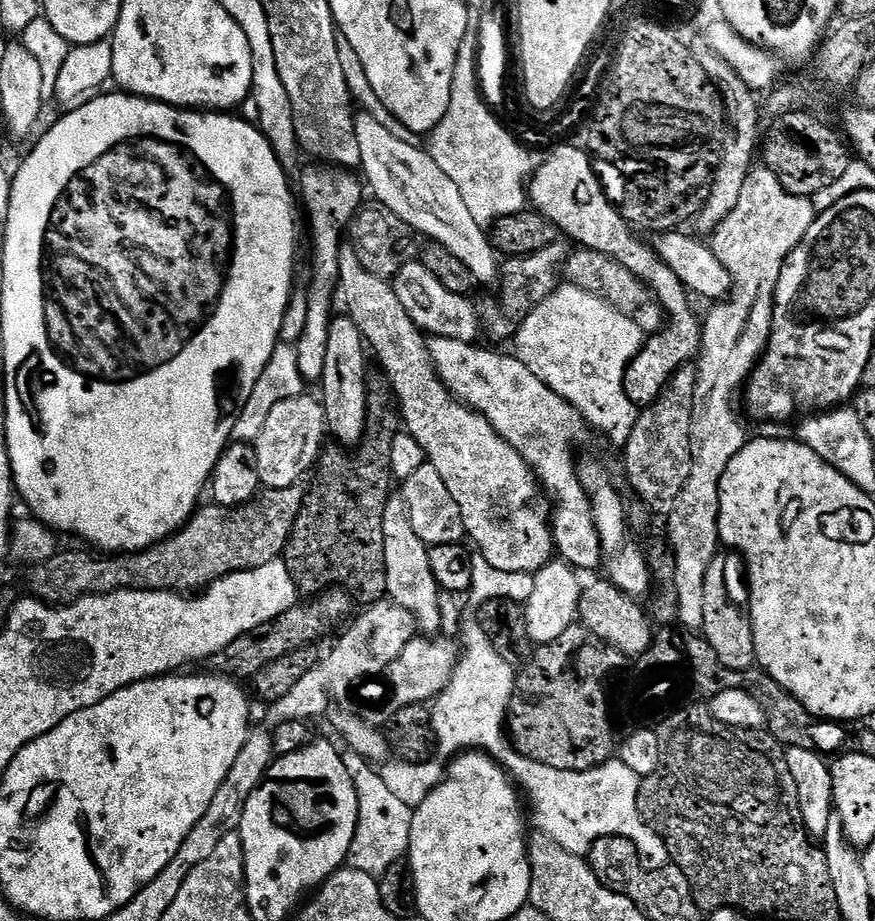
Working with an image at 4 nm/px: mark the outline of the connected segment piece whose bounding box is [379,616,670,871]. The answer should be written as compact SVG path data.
M475 617L469 619L462 626L462 649L456 661L455 670L451 680L439 693L430 708L430 730L434 732L434 755L428 759L417 762L392 760L385 763L379 771L386 790L395 795L399 801L410 809L416 809L428 797L443 780L447 765L456 756L465 751L481 751L485 755L500 764L509 774L509 777L522 789L523 795L532 803L530 808L530 820L536 823L535 831L541 836L548 836L562 850L566 850L575 856L588 854L592 844L598 838L607 836L621 836L623 840L629 840L638 850L639 862L644 869L652 871L667 867L670 857L668 848L660 835L644 823L638 810L638 790L640 789L641 777L636 776L633 770L623 764L619 758L607 760L604 764L598 764L595 768L585 772L567 772L566 770L554 770L550 766L542 766L532 759L527 759L516 751L506 737L505 722L507 721L507 709L510 695L516 686L517 673L514 668L507 664L496 652L486 629L481 627Z

